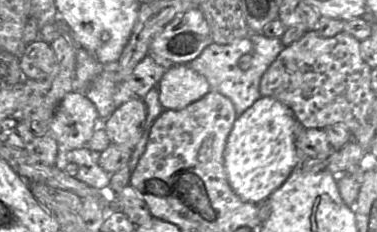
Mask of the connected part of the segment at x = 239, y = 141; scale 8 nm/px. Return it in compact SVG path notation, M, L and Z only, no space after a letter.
M261 97L237 116L228 135L224 164L233 191L244 201L259 203L289 177L298 166L292 110L272 97Z

